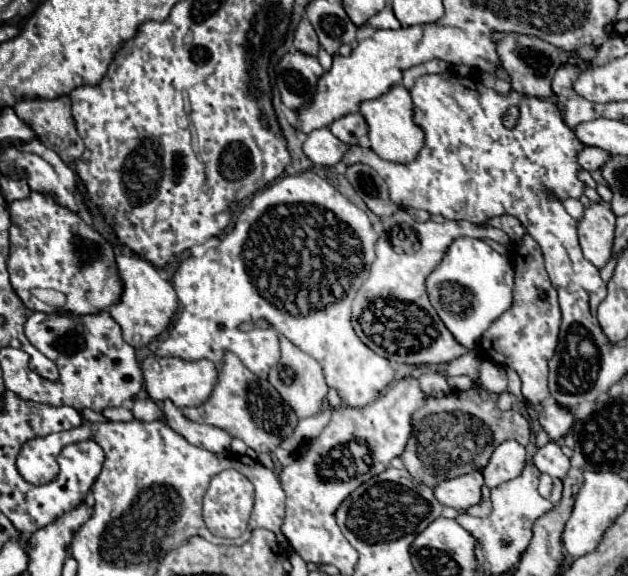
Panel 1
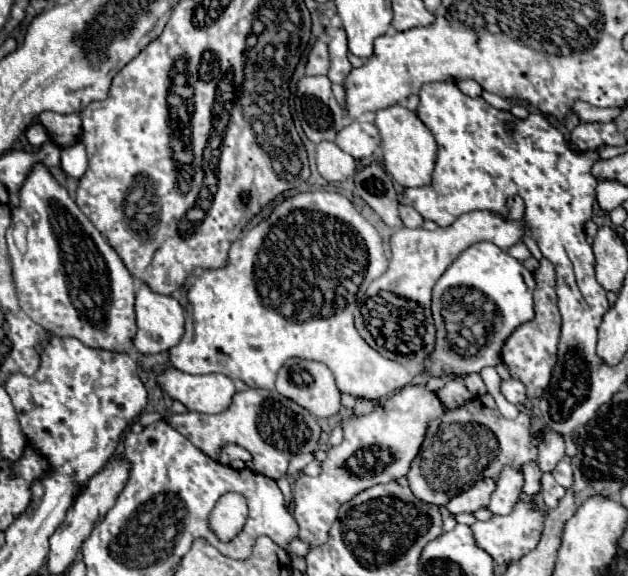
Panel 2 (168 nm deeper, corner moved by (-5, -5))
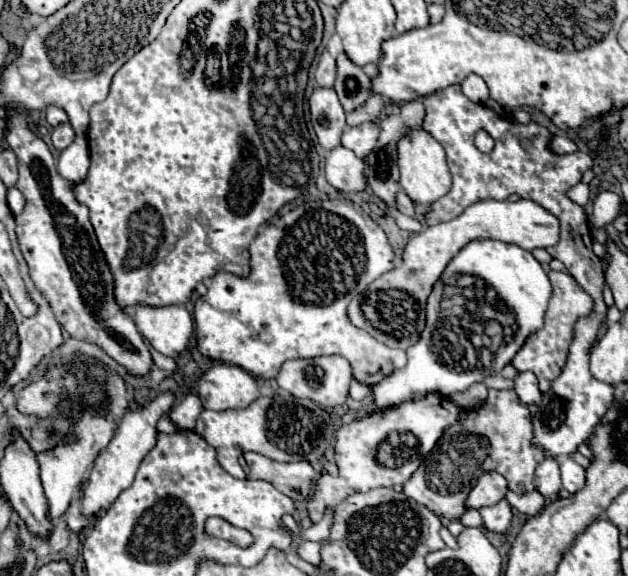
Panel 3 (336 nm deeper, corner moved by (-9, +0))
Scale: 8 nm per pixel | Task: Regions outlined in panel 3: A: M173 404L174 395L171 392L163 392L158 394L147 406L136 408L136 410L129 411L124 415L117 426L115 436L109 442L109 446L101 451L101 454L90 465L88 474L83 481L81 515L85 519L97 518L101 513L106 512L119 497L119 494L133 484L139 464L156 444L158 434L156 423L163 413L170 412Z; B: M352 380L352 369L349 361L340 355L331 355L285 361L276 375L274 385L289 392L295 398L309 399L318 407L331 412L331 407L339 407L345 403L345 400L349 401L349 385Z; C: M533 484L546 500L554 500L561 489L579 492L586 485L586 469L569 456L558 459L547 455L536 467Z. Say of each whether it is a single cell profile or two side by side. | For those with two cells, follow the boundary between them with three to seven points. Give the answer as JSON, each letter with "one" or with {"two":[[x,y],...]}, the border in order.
{"A":"one","B":"one","C":{"two":[[559,459],[557,462],[562,488]]}}

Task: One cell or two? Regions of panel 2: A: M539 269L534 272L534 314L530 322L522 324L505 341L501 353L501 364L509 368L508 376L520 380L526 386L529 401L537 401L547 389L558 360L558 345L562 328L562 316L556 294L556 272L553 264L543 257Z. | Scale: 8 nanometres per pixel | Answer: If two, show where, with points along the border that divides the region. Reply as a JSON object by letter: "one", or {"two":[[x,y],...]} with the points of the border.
{"A":"one"}

